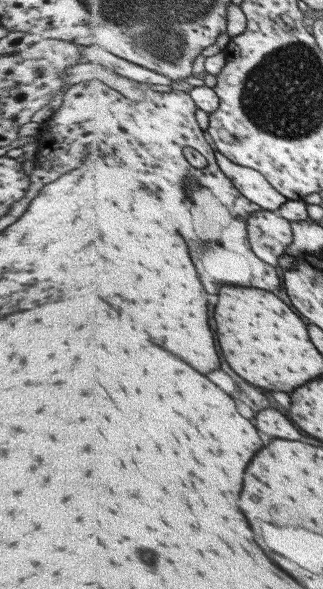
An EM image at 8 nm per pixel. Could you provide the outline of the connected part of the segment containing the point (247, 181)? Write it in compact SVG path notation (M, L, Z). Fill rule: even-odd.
M222 152L217 153L217 159L222 171L232 179L232 182L250 200L260 204L264 209L271 211L282 209L289 201L288 196L282 194L262 172L241 166Z

